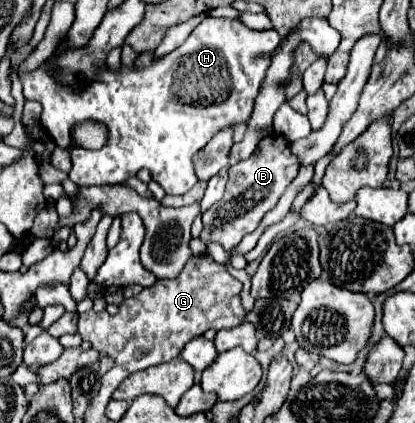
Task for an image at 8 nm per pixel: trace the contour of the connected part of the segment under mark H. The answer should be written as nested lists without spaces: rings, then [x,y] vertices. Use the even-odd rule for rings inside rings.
[[[206,17],[192,33],[190,37],[172,53],[154,59],[148,67],[136,67],[136,65],[120,65],[118,71],[100,69],[96,77],[86,83],[84,87],[74,89],[72,85],[64,85],[58,77],[60,71],[56,67],[56,57],[66,53],[68,47],[68,35],[62,37],[52,57],[48,57],[38,69],[26,71],[20,75],[24,97],[34,99],[42,105],[40,115],[40,127],[48,131],[48,135],[54,139],[58,147],[72,151],[72,169],[68,177],[78,185],[116,185],[130,177],[134,177],[140,169],[150,169],[152,179],[160,183],[160,187],[168,195],[184,195],[188,193],[198,177],[194,173],[192,157],[196,151],[200,151],[220,129],[228,125],[236,125],[240,121],[248,121],[252,113],[254,99],[258,95],[258,89],[266,77],[266,69],[270,65],[270,53],[280,45],[280,35],[274,29],[268,31],[254,31],[248,29],[240,21],[232,19],[214,19]],[[84,119],[96,119],[106,123],[110,131],[110,139],[104,149],[100,151],[88,151],[80,147],[70,147],[70,129],[74,123],[80,123]]]

